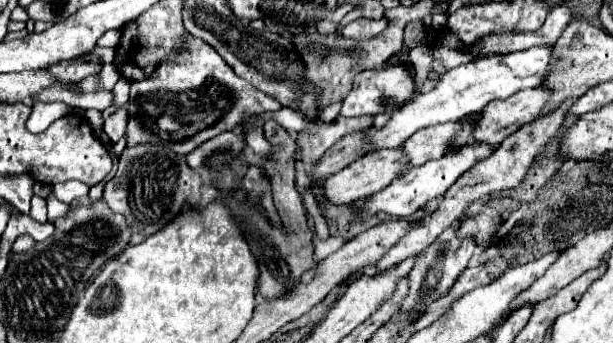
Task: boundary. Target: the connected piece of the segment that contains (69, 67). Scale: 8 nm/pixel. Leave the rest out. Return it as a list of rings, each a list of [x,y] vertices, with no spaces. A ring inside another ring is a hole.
[[[65,61],[65,63],[57,63],[57,67],[49,67],[49,71],[57,75],[57,79],[75,81],[75,83],[89,75],[97,75],[101,69],[103,65],[99,63],[79,63],[79,61]]]

